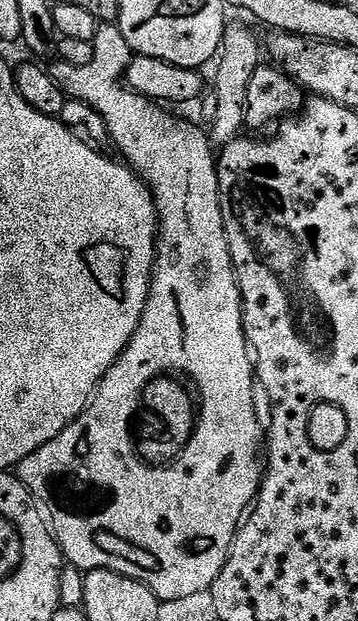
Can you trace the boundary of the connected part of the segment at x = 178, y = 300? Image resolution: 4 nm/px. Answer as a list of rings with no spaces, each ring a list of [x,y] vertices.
[[[101,24],[91,44],[94,48],[94,60],[90,60],[90,64],[86,64],[85,66],[71,66],[68,62],[56,60],[51,63],[53,66],[49,65],[47,67],[47,72],[62,88],[65,99],[72,100],[72,98],[77,98],[78,101],[85,102],[85,104],[88,105],[102,121],[104,121],[104,126],[108,129],[108,134],[112,137],[113,144],[120,149],[121,155],[119,154],[119,157],[140,175],[140,179],[142,179],[142,181],[148,185],[149,190],[152,191],[152,197],[156,200],[156,213],[158,215],[158,249],[156,252],[156,265],[152,268],[152,287],[148,293],[146,308],[142,312],[142,320],[138,324],[138,328],[134,332],[130,344],[124,349],[120,359],[118,359],[110,368],[110,372],[106,372],[106,376],[100,381],[100,386],[97,388],[95,394],[93,394],[91,402],[89,402],[86,409],[80,413],[78,420],[74,420],[58,436],[54,436],[54,440],[50,440],[50,444],[42,444],[42,448],[38,448],[30,456],[26,456],[26,460],[22,460],[18,467],[18,477],[20,483],[29,490],[37,503],[39,503],[39,505],[46,511],[47,521],[50,523],[52,533],[56,536],[56,543],[60,546],[60,552],[64,555],[65,559],[71,563],[71,565],[74,565],[79,570],[85,572],[90,570],[113,570],[122,576],[133,578],[142,584],[146,584],[146,588],[150,588],[150,592],[154,592],[154,596],[159,598],[161,602],[181,600],[188,596],[194,596],[194,594],[198,592],[211,591],[213,584],[218,580],[218,576],[226,564],[228,553],[232,550],[232,541],[236,538],[236,531],[239,530],[240,523],[244,521],[252,503],[255,502],[256,493],[260,491],[260,479],[264,477],[265,472],[265,467],[262,465],[262,439],[265,437],[266,430],[262,425],[262,418],[260,422],[259,416],[256,415],[256,390],[258,394],[258,383],[254,373],[254,355],[248,345],[246,336],[244,335],[244,305],[240,299],[240,283],[237,282],[236,272],[232,268],[232,257],[230,256],[230,248],[228,247],[228,237],[224,231],[222,204],[220,203],[220,185],[218,184],[218,172],[216,171],[218,158],[214,153],[214,146],[210,141],[209,135],[205,133],[205,131],[203,134],[194,123],[183,122],[182,119],[175,118],[172,114],[167,114],[167,112],[164,111],[167,109],[165,109],[163,105],[153,102],[150,98],[143,98],[140,94],[135,94],[135,92],[128,89],[125,78],[128,66],[132,63],[134,55],[130,48],[130,44],[126,44],[126,36],[122,36],[119,25]]]

